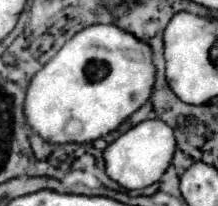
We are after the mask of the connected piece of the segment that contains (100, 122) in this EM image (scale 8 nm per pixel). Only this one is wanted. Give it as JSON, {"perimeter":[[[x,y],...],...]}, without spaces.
{"perimeter":[[[93,24],[77,32],[31,80],[25,116],[33,132],[51,144],[93,142],[113,132],[151,96],[155,64],[151,48],[115,24]]]}

